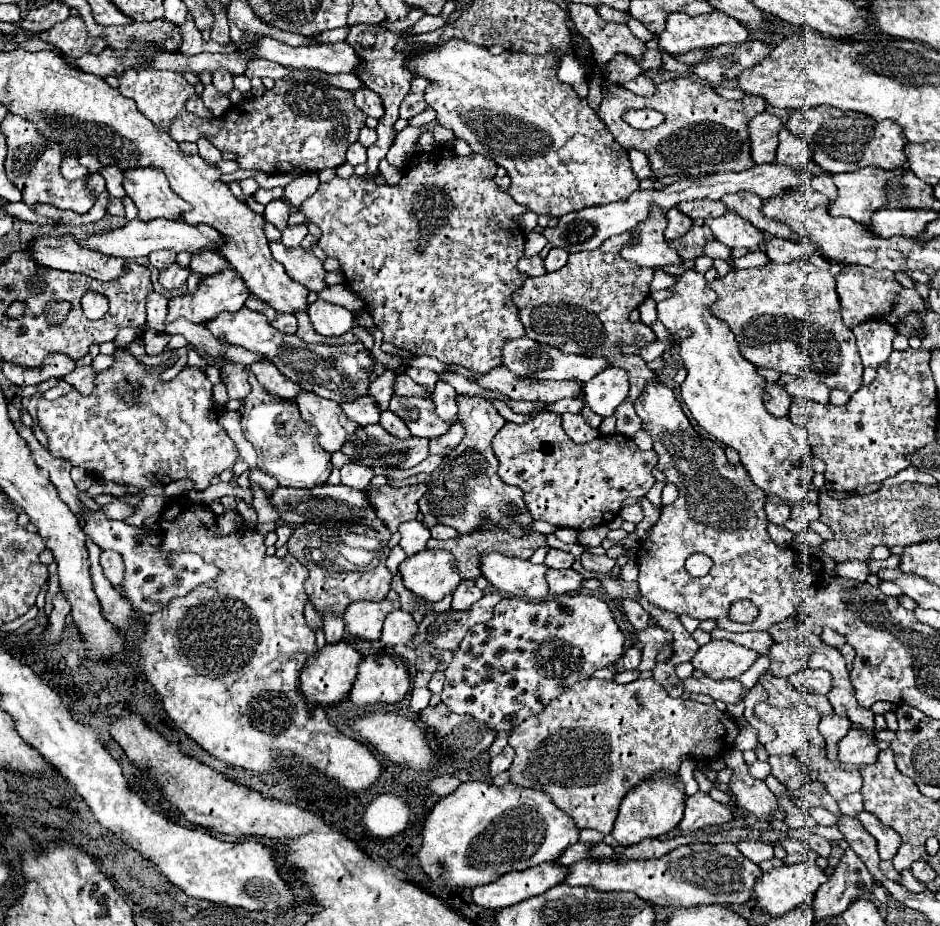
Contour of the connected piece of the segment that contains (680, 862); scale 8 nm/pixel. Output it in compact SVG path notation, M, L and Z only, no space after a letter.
M692 843L670 851L660 859L624 861L624 859L586 859L570 865L566 879L572 887L594 887L598 891L632 891L640 899L660 907L698 907L698 905L742 905L758 883L762 871L750 863L734 843Z

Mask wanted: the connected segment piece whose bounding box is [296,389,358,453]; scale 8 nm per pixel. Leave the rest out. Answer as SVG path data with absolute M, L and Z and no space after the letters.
M302 389L296 403L304 421L318 427L318 441L328 453L340 451L344 441L358 429L358 425L346 417L338 403L322 399L312 391Z

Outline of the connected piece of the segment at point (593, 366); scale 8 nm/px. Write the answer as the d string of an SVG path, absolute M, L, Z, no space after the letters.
M528 337L516 339L516 341L506 341L504 345L504 355L502 355L504 367L508 367L512 373L520 377L532 377L532 379L550 379L550 381L578 381L586 383L606 367L610 367L610 361L604 357L586 357L586 355L566 355L556 347L532 341Z

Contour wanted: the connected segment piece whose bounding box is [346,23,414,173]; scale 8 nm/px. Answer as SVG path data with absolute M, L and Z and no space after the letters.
M352 25L350 31L348 31L348 37L346 37L346 43L358 53L358 57L362 57L362 73L358 73L358 79L364 81L372 91L376 91L382 101L384 101L384 109L386 109L386 115L378 121L378 127L376 127L376 133L378 133L378 141L368 147L368 173L374 173L378 169L378 163L386 157L388 149L392 147L392 141L394 141L394 135L396 131L392 129L392 125L396 123L398 119L398 107L402 103L402 99L406 97L408 89L410 89L410 81L414 77L414 73L410 69L404 67L404 55L402 53L394 53L394 45L400 41L398 33L392 33L380 25Z

